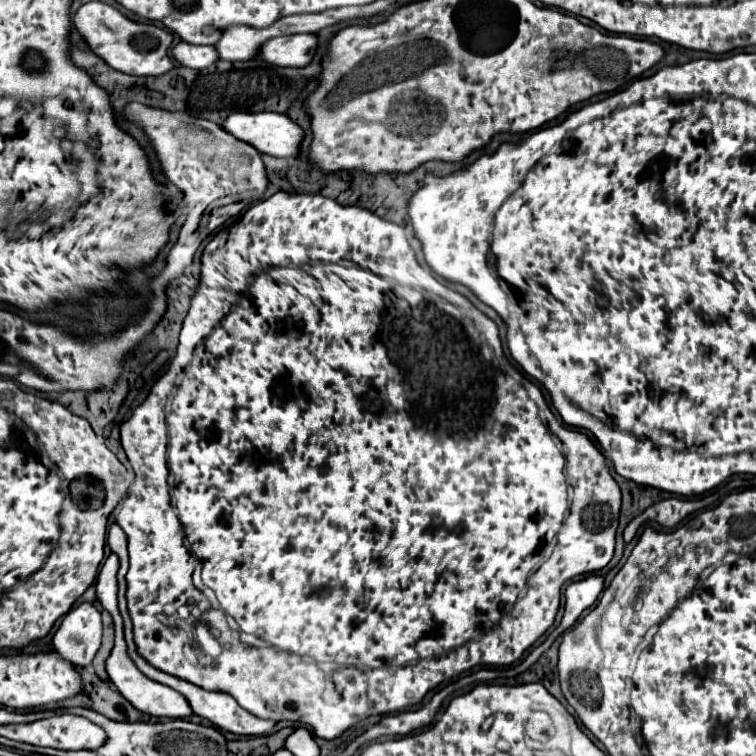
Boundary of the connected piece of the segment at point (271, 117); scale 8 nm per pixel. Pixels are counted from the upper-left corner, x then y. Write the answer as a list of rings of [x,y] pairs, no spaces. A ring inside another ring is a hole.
[[[235,112],[223,128],[243,142],[251,142],[261,154],[297,158],[305,132],[287,114],[277,112]]]

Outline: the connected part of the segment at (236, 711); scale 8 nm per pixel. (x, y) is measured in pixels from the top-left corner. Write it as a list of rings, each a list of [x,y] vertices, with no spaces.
[[[127,634],[125,640],[127,640],[127,644],[129,644],[129,656],[133,658],[133,662],[137,664],[137,668],[139,668],[145,676],[149,676],[151,680],[157,680],[157,682],[167,684],[169,688],[181,692],[185,698],[189,698],[189,704],[191,704],[193,712],[195,712],[197,716],[201,716],[201,718],[211,720],[217,728],[221,728],[221,730],[229,730],[229,732],[233,732],[233,734],[243,734],[243,736],[261,736],[261,734],[269,734],[269,732],[275,728],[275,722],[273,722],[273,720],[265,720],[265,718],[257,718],[257,716],[253,716],[251,712],[247,712],[245,708],[241,708],[233,696],[225,694],[225,692],[223,692],[223,694],[221,694],[221,692],[209,692],[209,690],[203,690],[201,686],[195,686],[195,684],[185,682],[185,680],[181,680],[181,678],[177,678],[177,676],[171,676],[171,674],[165,674],[165,672],[157,670],[155,666],[151,666],[151,664],[137,652],[133,634]]]

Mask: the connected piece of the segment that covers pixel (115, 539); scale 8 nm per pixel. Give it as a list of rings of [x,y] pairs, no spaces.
[[[115,522],[111,524],[109,528],[109,536],[107,536],[107,544],[111,548],[111,552],[115,552],[121,560],[121,566],[119,566],[119,574],[117,574],[117,580],[119,580],[119,610],[121,610],[121,616],[123,618],[129,618],[129,610],[127,610],[127,598],[125,598],[125,590],[127,590],[127,582],[125,582],[125,574],[129,570],[129,552],[127,552],[127,534],[123,532],[123,528]]]

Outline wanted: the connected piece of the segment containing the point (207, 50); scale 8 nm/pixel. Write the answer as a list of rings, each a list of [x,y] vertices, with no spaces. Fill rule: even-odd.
[[[179,42],[173,48],[173,56],[183,66],[189,66],[195,70],[203,70],[219,60],[219,54],[213,46],[195,46],[195,44],[187,44],[187,42]]]

